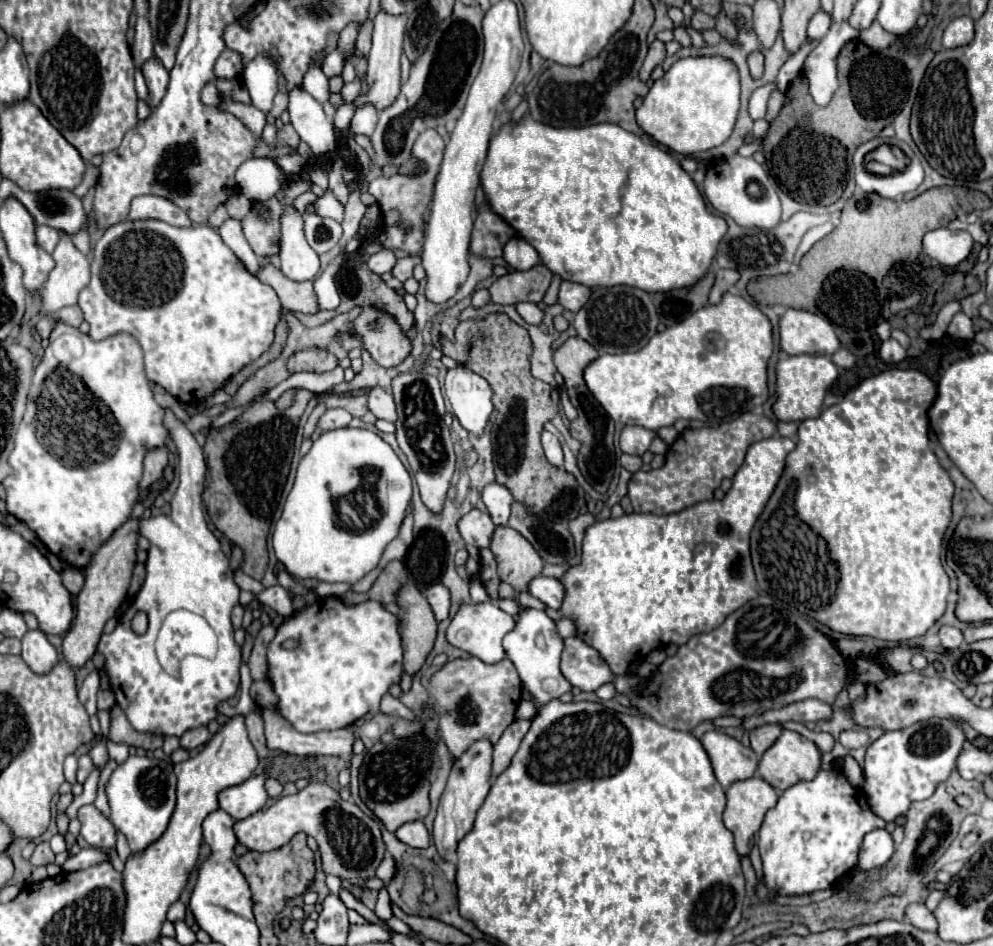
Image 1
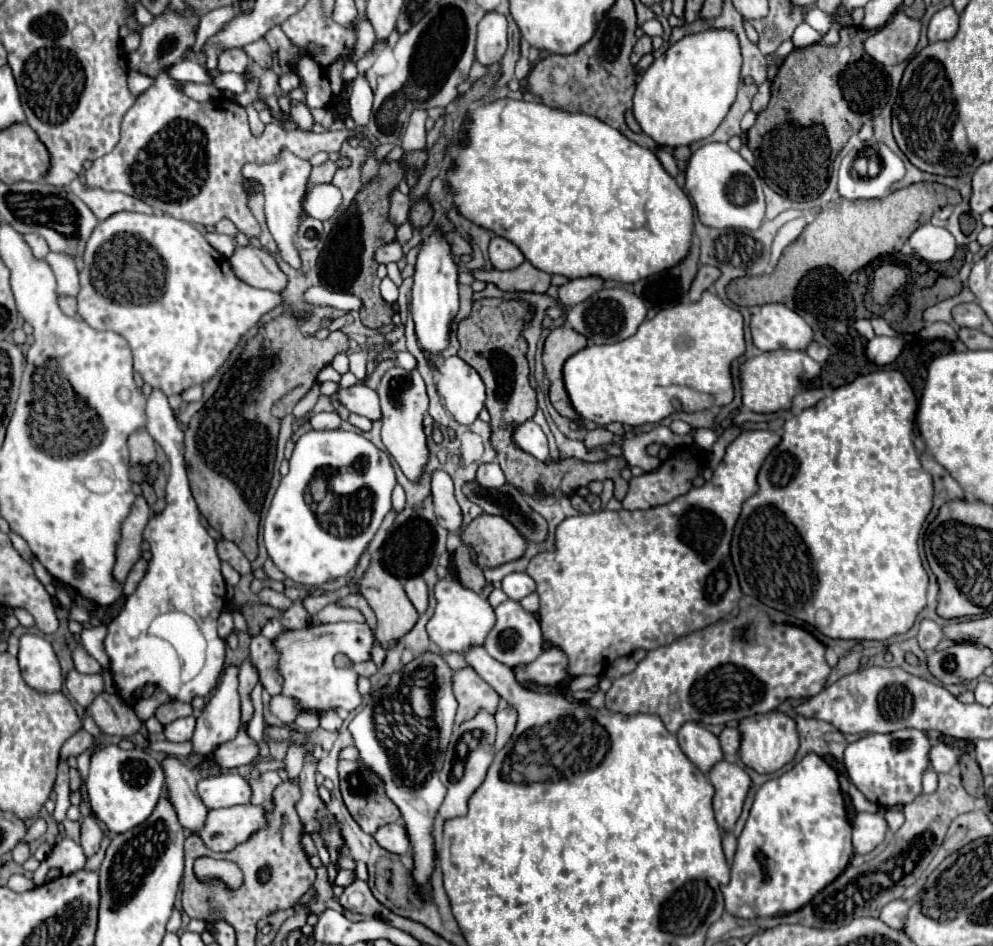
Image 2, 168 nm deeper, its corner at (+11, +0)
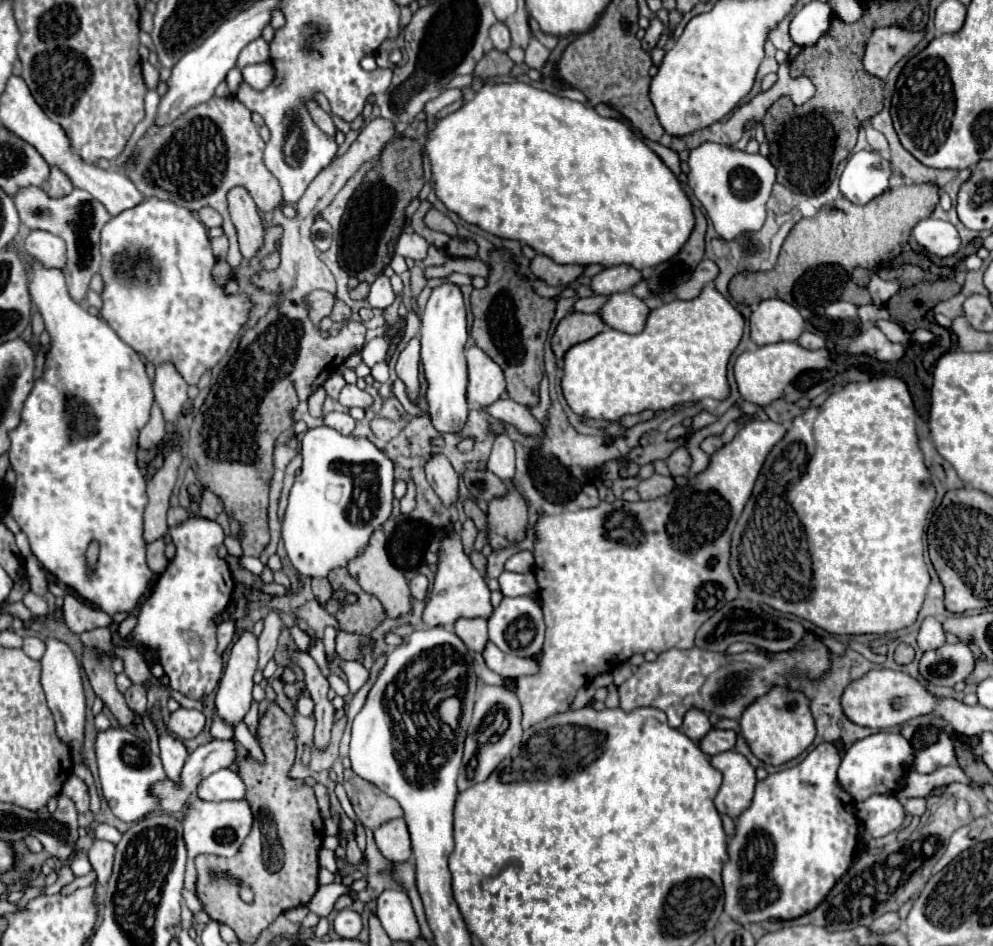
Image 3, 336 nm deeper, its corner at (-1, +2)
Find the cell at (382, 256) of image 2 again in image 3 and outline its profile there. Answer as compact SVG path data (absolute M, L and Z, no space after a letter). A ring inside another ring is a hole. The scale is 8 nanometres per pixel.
M406 232L400 234L400 238L396 242L396 254L418 262L418 260L424 260L426 252L428 252L428 242L420 234L416 234L416 232L414 234L406 234Z

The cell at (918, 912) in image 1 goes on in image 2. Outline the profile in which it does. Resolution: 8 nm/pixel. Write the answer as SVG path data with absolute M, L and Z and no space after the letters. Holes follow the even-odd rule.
M892 900L892 902L888 902L882 908L882 912L880 912L878 918L886 926L890 926L894 930L902 930L902 924L904 924L904 916L906 914L908 914L908 902L904 902L904 900Z

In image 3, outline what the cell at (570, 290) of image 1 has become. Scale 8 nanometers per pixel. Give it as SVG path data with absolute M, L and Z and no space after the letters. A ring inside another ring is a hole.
M620 264L620 266L604 268L602 272L598 272L592 278L590 288L592 288L594 294L610 296L614 292L628 292L640 280L642 280L642 274L636 268L626 266L626 264Z

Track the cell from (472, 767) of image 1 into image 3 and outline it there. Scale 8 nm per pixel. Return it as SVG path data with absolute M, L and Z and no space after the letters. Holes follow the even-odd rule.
M482 686L476 706L474 706L474 716L468 728L466 744L464 744L464 758L462 758L462 768L458 774L458 790L464 792L466 788L484 782L492 770L510 754L512 746L516 746L522 738L522 726L520 726L522 710L520 702L514 694L514 690L506 690L500 686Z

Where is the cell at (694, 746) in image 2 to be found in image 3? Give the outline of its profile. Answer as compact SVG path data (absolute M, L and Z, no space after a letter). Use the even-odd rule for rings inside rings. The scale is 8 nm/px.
M692 708L692 710L686 714L680 730L682 730L690 740L694 740L694 742L698 744L700 738L704 738L704 734L708 734L708 732L712 730L712 724L710 724L708 716L706 716L702 710Z

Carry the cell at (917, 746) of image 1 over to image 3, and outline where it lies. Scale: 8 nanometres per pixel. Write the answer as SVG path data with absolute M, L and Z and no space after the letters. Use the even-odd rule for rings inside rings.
M878 732L858 740L842 756L838 780L856 802L862 802L872 794L886 794L886 786L892 786L892 790L902 790L904 768L912 766L912 758L916 758L916 748L910 744L910 740L906 740L898 732Z

